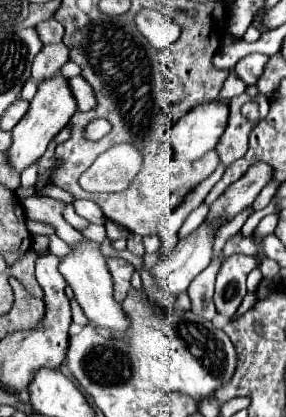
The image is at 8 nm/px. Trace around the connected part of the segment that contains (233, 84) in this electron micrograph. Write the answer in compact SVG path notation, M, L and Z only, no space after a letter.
M231 71L217 99L219 99L219 101L223 101L223 103L225 103L225 101L231 101L235 95L241 95L241 93L245 91L245 87L247 87L247 85L245 85L245 83L241 83L241 81L235 77L235 73Z

